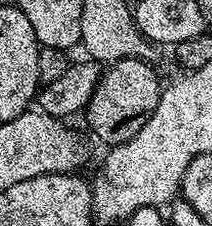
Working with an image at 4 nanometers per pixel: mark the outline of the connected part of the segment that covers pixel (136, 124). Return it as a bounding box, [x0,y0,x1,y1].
[84,59,164,145]

